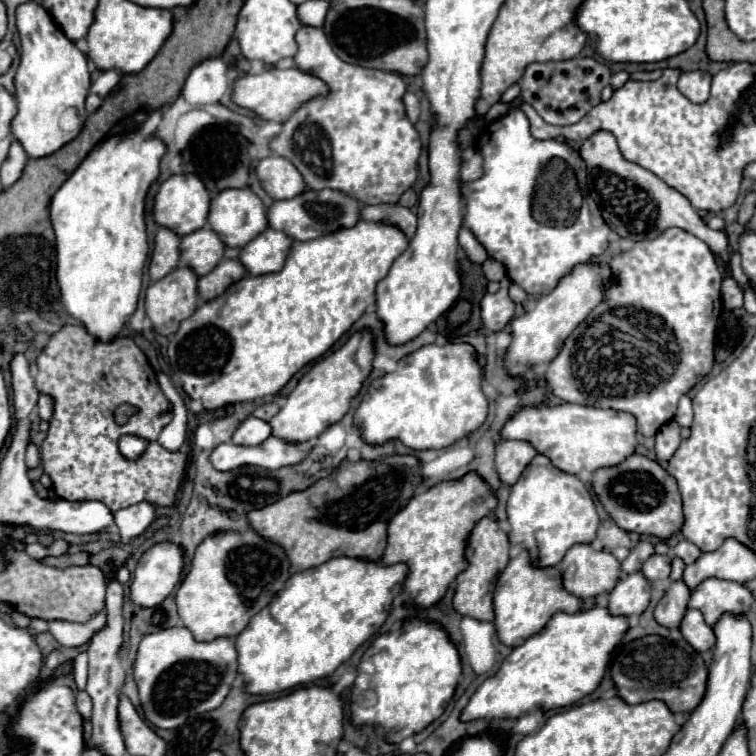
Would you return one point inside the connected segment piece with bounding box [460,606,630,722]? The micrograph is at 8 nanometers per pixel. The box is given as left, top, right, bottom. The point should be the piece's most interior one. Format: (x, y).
(566, 660)

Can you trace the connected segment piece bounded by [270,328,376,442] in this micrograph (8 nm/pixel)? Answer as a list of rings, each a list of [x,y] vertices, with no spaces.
[[[364,328],[360,332],[354,332],[336,352],[316,362],[310,368],[310,372],[306,372],[300,378],[300,384],[288,396],[286,404],[270,420],[272,434],[290,442],[304,442],[318,438],[326,430],[326,426],[338,422],[350,410],[352,398],[362,390],[364,380],[372,372],[374,356],[376,356],[376,344],[372,330]]]

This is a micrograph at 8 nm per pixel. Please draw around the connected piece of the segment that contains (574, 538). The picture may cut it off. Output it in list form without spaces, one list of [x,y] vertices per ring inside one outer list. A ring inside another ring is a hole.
[[[542,454],[534,456],[508,498],[508,522],[512,526],[512,544],[522,544],[532,554],[536,566],[556,566],[574,544],[590,544],[600,524],[594,500],[586,484],[574,474],[562,474],[550,466]]]

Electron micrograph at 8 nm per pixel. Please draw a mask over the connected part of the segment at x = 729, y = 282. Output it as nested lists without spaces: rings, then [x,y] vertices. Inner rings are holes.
[[[726,276],[722,282],[722,302],[726,310],[734,310],[742,306],[742,290],[732,276]]]

